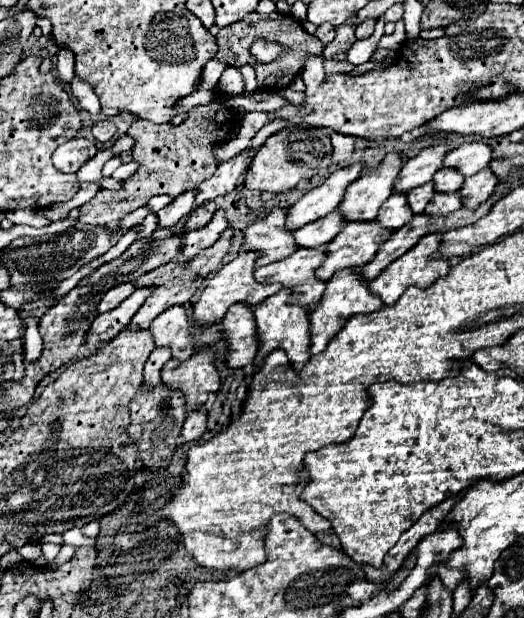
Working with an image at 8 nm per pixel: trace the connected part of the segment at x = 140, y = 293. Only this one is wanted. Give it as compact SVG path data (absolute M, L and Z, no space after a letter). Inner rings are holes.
M138 287L128 299L124 299L116 309L100 313L90 331L88 331L88 349L92 351L92 345L102 345L104 341L110 341L112 337L116 337L116 333L120 333L120 329L124 329L132 315L142 307L144 299L152 293L152 289L156 287Z

